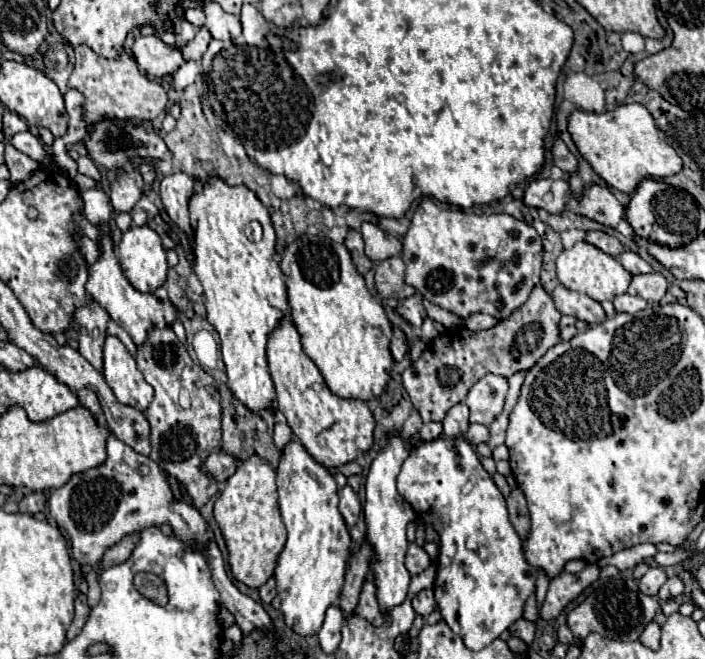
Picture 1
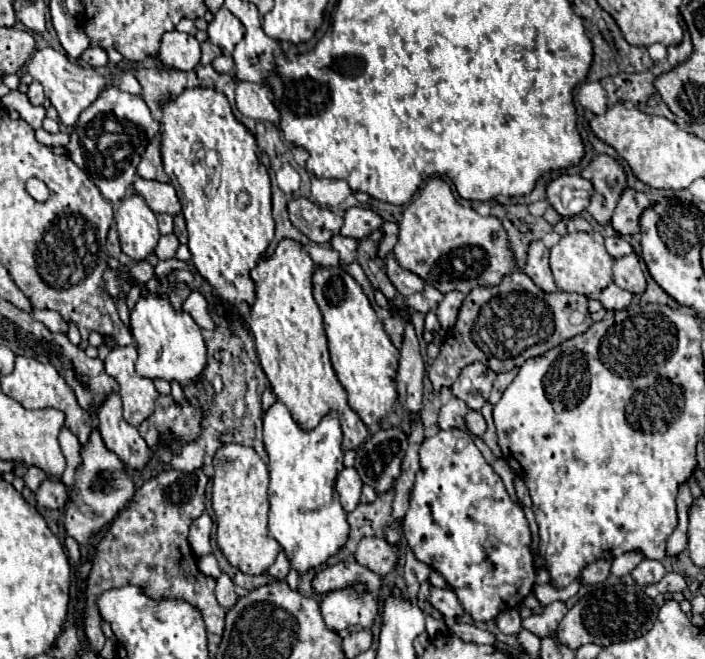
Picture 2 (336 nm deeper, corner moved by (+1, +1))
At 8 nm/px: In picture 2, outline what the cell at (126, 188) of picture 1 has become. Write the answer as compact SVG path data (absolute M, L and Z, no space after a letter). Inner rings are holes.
M134 177L132 191L148 203L148 207L154 213L168 213L168 215L178 215L180 213L180 201L176 197L176 191L170 183L160 183L160 181L146 181L142 177Z

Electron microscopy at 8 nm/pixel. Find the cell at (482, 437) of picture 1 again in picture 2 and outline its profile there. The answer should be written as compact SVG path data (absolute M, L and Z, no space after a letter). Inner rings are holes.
M468 411L468 415L466 415L466 427L468 427L468 431L470 431L472 435L476 435L476 437L482 437L482 435L484 435L484 431L486 431L486 421L484 421L484 417L480 415L480 411Z

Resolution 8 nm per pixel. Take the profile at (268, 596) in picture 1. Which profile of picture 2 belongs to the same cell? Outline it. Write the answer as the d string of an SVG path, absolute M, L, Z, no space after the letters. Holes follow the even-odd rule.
M280 551L278 557L276 557L276 561L274 561L274 565L268 569L268 575L272 579L276 579L276 581L284 581L286 575L288 575L288 571L290 571L290 563L288 563L286 555Z

